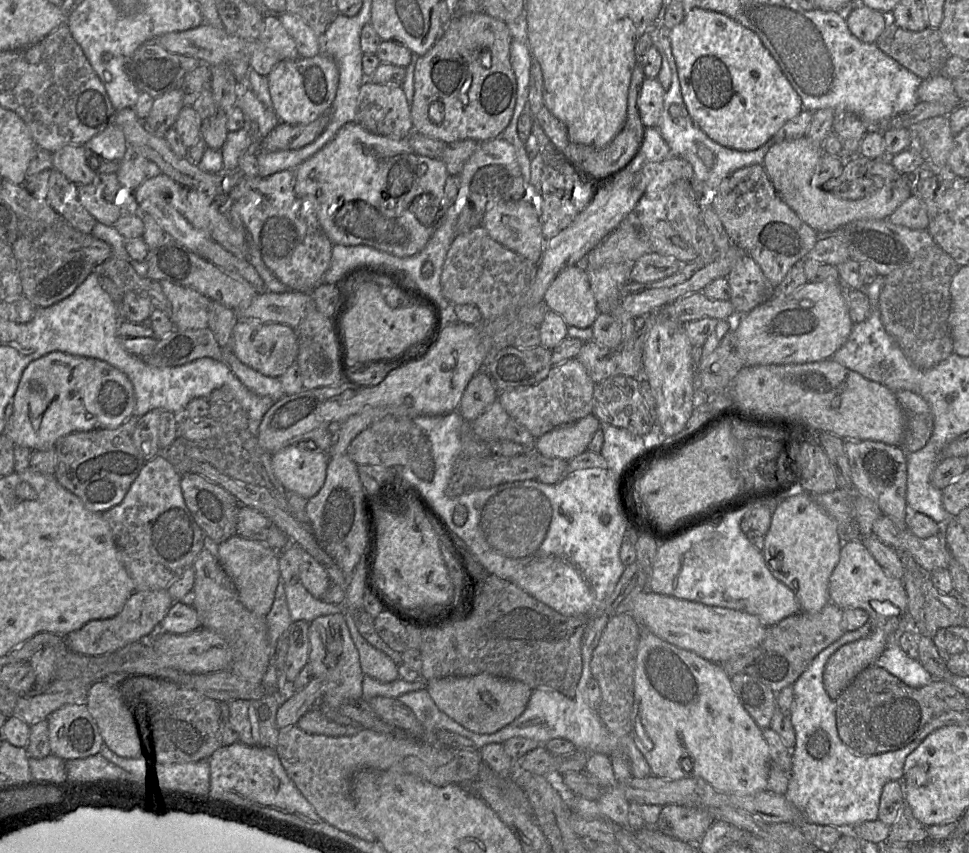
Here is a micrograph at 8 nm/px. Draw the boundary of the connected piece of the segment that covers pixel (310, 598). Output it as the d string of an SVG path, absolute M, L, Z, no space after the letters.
M300 581L295 584L285 583L285 593L293 622L305 620L310 623L319 616L343 613L345 610L345 599L344 604L317 599L307 591Z

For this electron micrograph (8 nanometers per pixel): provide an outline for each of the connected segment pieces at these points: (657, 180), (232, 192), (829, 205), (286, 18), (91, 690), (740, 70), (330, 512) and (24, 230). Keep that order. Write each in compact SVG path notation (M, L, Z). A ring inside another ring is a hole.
M670 156L661 162L643 165L642 172L647 178L647 187L634 210L653 210L657 219L666 220L670 186L677 180L691 183L694 179L693 168L687 161Z
M295 169L279 171L267 177L242 175L233 186L230 186L228 196L233 204L236 204L236 212L243 220L267 268L290 291L312 293L322 282L330 266L333 243L322 228L311 200L301 198L295 193L295 181Z
M803 136L795 140L773 144L763 161L763 167L779 197L818 235L831 233L856 220L888 219L912 195L910 174L902 174L895 182L878 188L871 195L857 200L842 199L830 191L813 186L812 176L822 153L822 147L816 146L807 136Z
M283 12L277 15L279 21L296 44L299 57L310 58L322 52L322 41L300 18Z
M104 680L96 681L88 687L85 705L95 721L104 744L115 754L124 758L141 755L141 744L137 729L123 699L119 685Z
M694 8L668 31L681 95L694 123L721 146L756 150L802 110L800 96L759 36L732 18Z
M345 453L330 457L326 479L320 491L308 500L306 517L318 544L343 572L348 586L368 541L369 504L371 494L364 492L357 464Z
M19 219L18 236L12 245L12 251L19 269L22 295L37 308L50 307L69 297L98 265L112 257L112 248L109 244L96 238L92 233L77 230L66 220Z

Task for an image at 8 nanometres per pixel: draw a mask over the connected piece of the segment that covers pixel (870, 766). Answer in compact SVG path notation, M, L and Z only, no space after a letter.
M870 621L854 631L846 631L838 640L822 650L793 684L794 700L791 722L796 743L792 751L792 769L786 799L795 806L803 822L831 825L843 833L864 821L878 819L880 796L884 785L903 775L906 757L921 742L913 740L905 747L880 754L854 752L840 739L836 726L836 702L827 694L823 672L830 656L845 644L865 638L871 630Z

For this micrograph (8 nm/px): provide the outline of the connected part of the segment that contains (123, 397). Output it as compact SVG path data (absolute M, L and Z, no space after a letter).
M54 351L24 369L3 433L14 445L30 450L55 449L56 442L72 432L119 428L134 407L133 386L123 372L99 359Z

